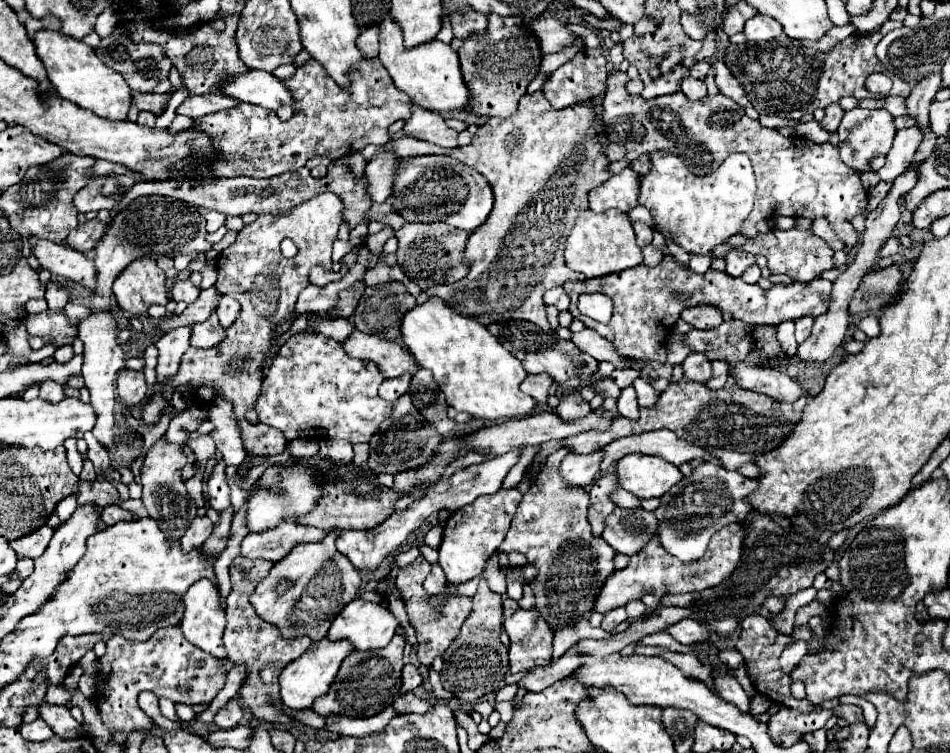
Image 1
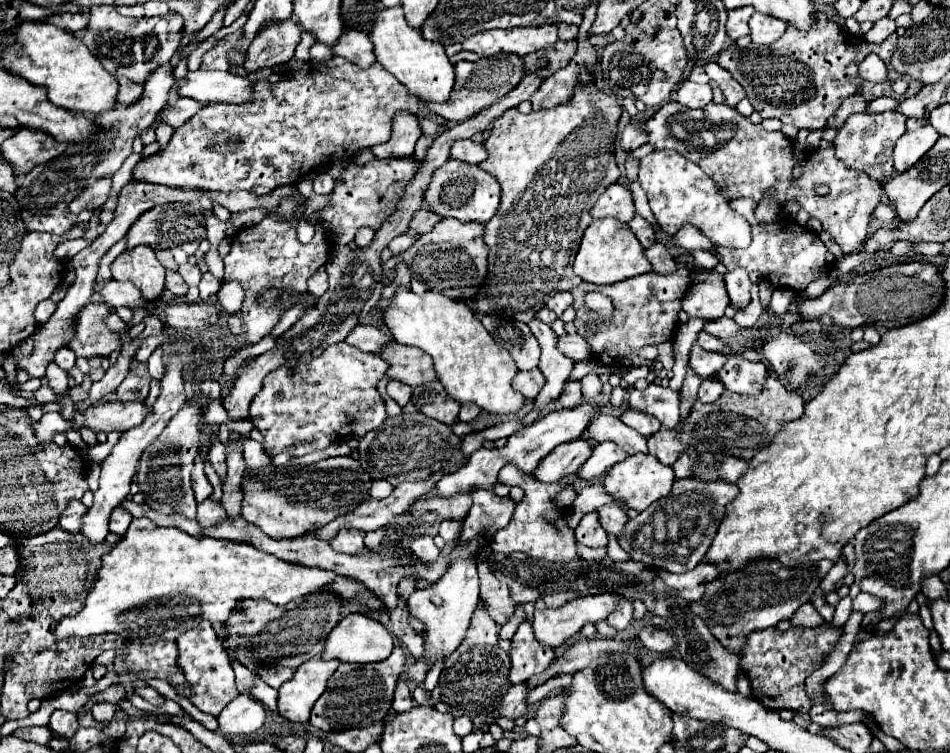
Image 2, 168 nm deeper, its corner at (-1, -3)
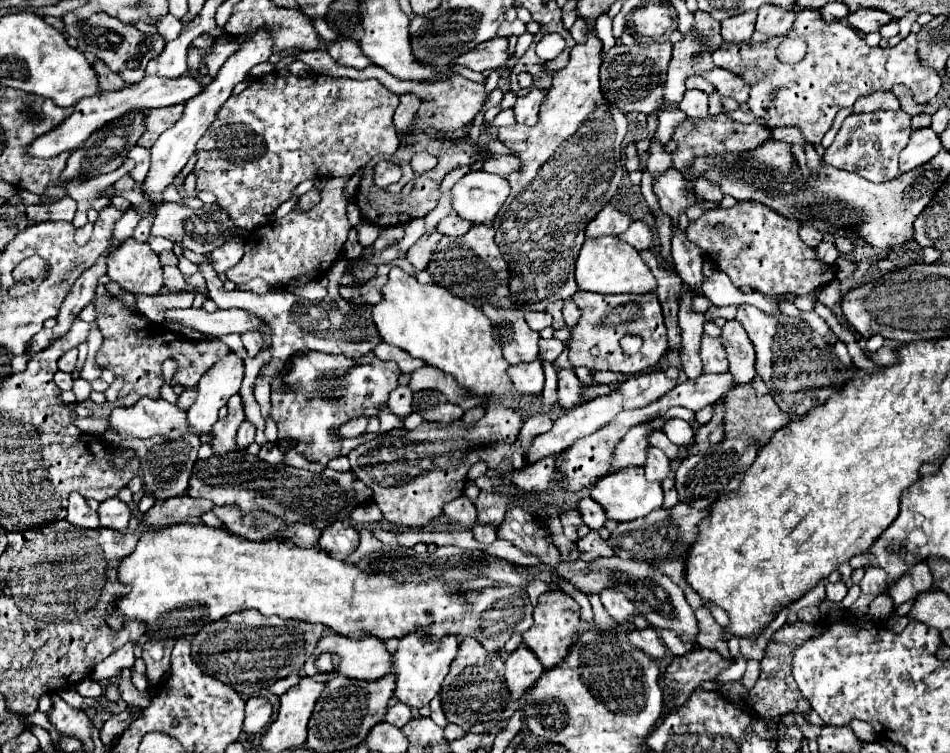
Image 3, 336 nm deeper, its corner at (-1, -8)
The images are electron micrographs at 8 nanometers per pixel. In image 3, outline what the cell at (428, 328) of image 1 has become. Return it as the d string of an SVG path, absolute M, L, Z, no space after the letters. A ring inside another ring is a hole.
M391 268L389 282L381 292L385 298L373 306L373 322L387 344L397 346L411 356L419 356L425 364L451 374L457 384L473 396L495 396L497 400L509 396L509 362L503 358L501 346L493 338L491 322L479 308L449 294L441 286L421 286L401 268Z

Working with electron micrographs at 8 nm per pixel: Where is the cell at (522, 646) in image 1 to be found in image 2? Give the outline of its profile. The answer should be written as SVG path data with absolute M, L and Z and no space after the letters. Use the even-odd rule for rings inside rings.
M529 621L521 623L513 641L511 641L511 685L525 683L531 675L545 671L555 661L555 651L551 647L543 647L535 635Z

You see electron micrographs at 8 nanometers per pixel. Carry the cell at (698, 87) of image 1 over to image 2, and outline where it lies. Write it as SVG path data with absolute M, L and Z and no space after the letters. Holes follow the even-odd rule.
M687 79L677 91L677 101L689 109L703 109L707 103L711 103L711 87Z

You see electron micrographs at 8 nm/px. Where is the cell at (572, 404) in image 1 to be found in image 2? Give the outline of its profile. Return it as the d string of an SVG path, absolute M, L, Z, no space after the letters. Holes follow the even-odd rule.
M567 381L563 393L559 395L559 403L563 407L575 407L583 401L583 395L581 395L581 383L579 381Z

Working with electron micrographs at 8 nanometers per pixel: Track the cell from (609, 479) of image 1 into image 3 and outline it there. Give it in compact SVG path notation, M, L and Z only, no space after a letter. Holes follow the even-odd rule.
M589 530L589 534L577 542L577 548L579 548L579 556L587 562L599 556L613 556L611 546L599 536L597 530Z

